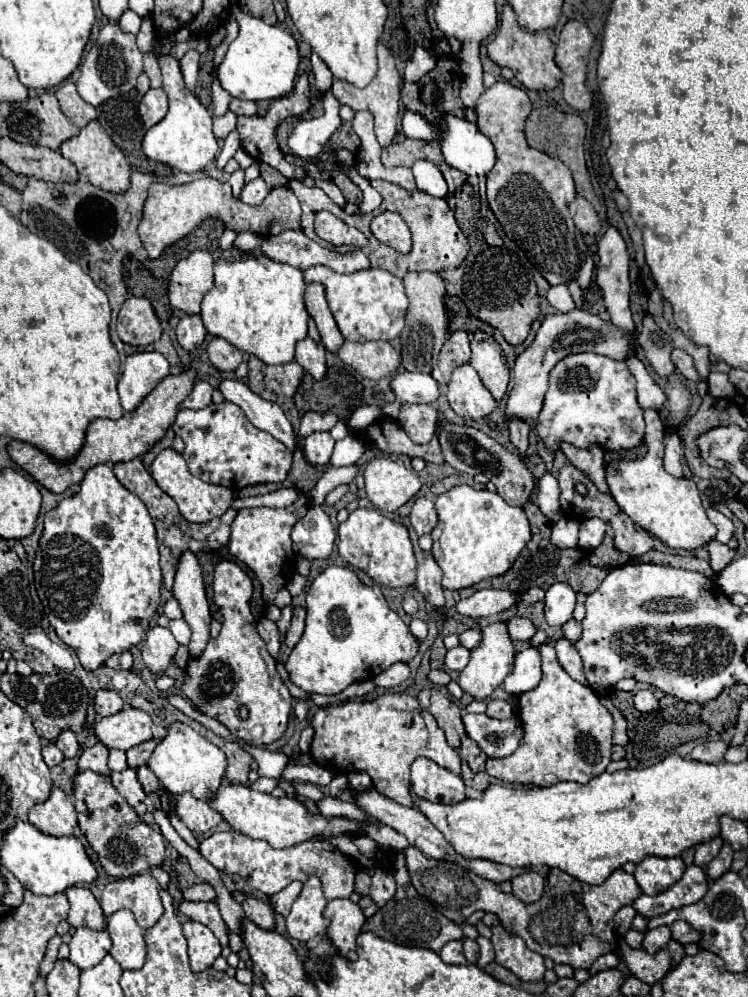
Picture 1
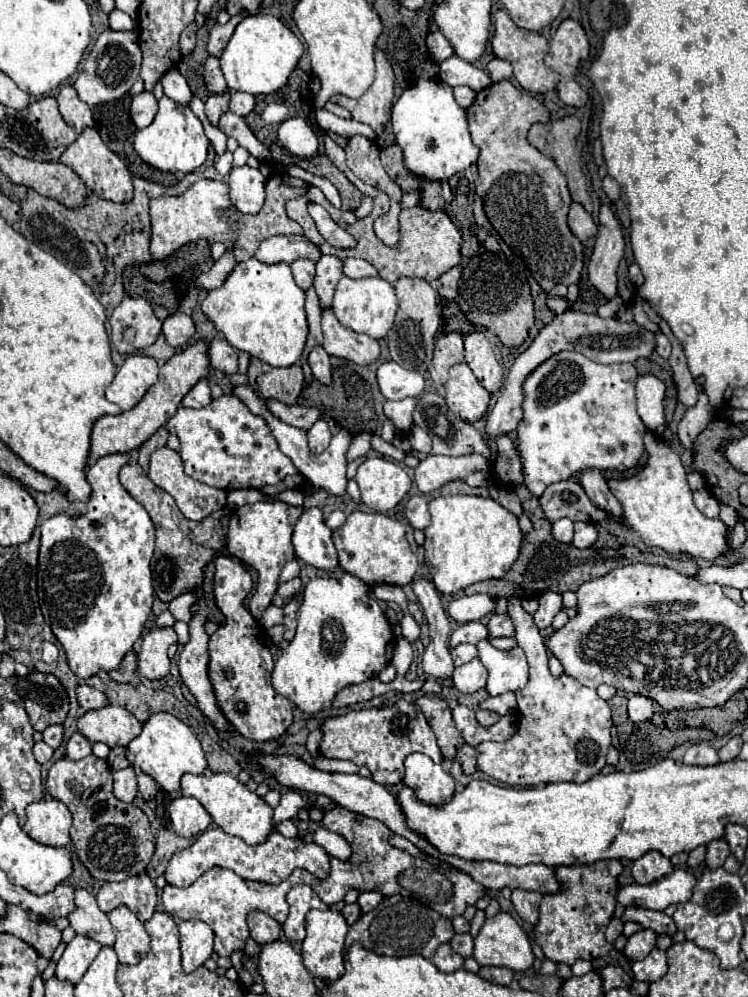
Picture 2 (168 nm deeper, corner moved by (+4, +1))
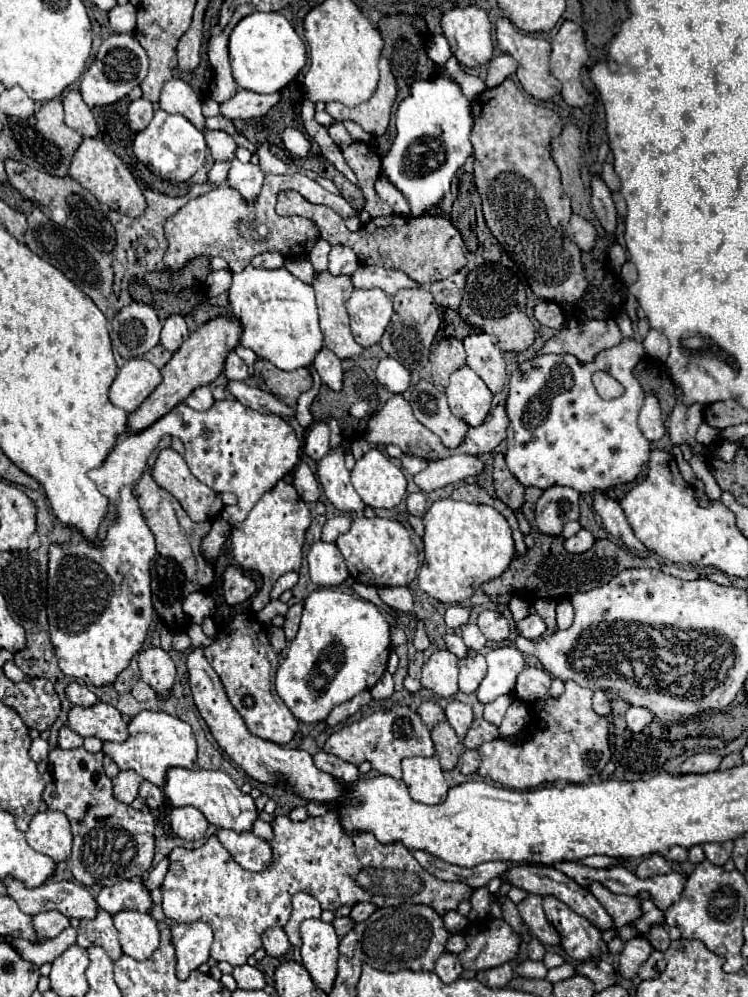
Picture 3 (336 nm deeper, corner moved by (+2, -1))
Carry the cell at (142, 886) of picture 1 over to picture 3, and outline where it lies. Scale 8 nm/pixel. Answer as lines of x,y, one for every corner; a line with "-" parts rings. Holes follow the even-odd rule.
130,879
130,881
120,881
112,887
104,887
98,897
98,905
108,911
110,915
130,909
130,911
140,911
146,913
152,907
150,891
144,887
140,879

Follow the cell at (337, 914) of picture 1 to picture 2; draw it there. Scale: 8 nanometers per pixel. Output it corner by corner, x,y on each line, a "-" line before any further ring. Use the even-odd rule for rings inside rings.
312,909
306,915
306,939
302,943
302,959
306,969
322,979
322,981
334,981
340,975
344,975
344,937
348,933
348,923
344,921
344,915
336,909
326,909
318,911

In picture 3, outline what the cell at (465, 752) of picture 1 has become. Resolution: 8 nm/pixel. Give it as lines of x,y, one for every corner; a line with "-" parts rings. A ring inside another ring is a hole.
466,749
466,751
462,753
460,763
458,763
458,767
460,767
460,771
462,771
464,775
476,773
478,765
480,765
480,755
478,755
476,751
470,751
470,749

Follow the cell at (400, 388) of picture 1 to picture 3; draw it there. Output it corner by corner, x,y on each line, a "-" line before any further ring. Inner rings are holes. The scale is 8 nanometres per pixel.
384,357
376,367
376,379
390,393
402,393
410,387
410,371
402,367
396,359

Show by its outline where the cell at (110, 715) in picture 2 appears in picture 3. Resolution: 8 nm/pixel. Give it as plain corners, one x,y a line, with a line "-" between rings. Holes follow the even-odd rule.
102,701
92,707
72,707
68,713
68,727
82,737
98,737
102,741
120,743
128,739
128,725
120,711

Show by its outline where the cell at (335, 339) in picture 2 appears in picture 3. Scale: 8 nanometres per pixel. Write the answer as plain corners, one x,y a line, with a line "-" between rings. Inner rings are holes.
330,271
314,273
314,291
318,299
318,313
320,313
320,327
324,331
324,345
334,351
340,359
358,357
364,347
360,347
352,333
348,311
344,307
346,299
354,291
352,279
348,275
330,275

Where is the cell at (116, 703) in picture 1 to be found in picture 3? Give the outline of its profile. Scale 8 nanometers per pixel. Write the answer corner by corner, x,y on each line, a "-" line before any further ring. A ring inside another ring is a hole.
78,681
68,683
68,687
66,687
66,697
68,697
68,701
70,701
72,705
82,705
82,707
90,707
90,705
94,705
94,703
98,701
96,695
94,695
86,685
82,685
82,683
78,683

